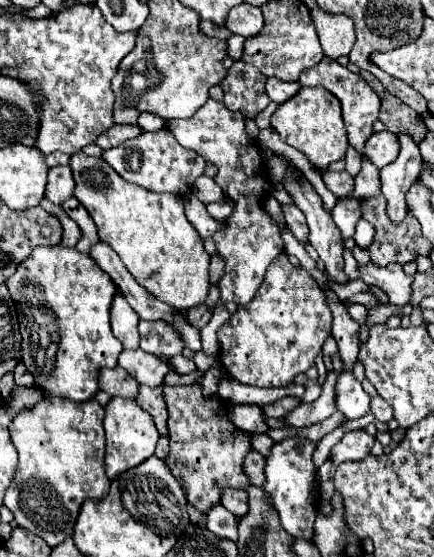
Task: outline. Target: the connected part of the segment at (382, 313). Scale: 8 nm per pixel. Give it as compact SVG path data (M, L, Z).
M410 303L402 306L392 306L392 304L378 304L376 308L368 310L368 318L366 318L366 326L372 328L374 324L384 324L390 316L399 315L401 317L409 316L413 311Z

